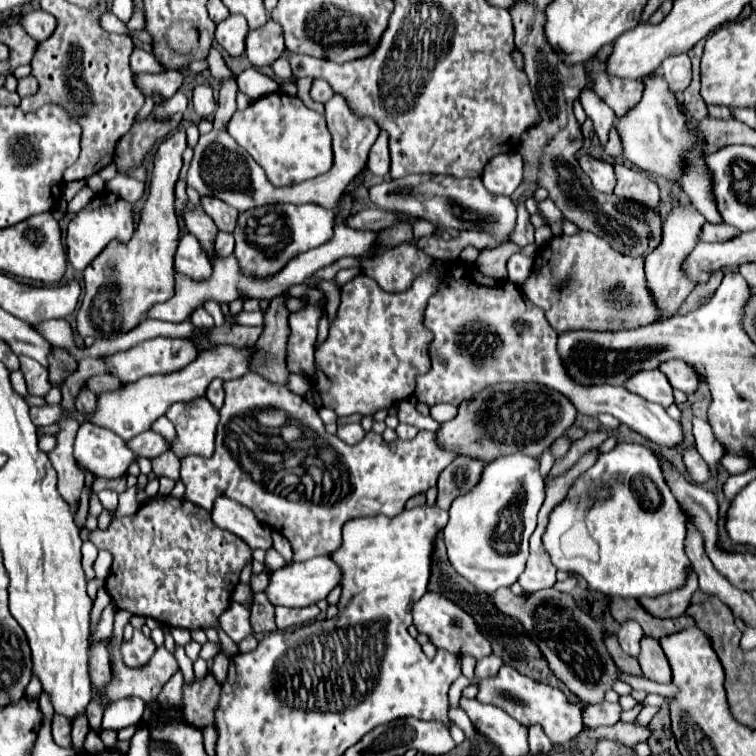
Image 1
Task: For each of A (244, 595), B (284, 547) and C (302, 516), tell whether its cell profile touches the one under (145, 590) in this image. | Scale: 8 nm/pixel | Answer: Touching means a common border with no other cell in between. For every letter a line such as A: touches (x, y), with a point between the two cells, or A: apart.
A: touches (232, 591)
B: apart
C: touches (197, 504)

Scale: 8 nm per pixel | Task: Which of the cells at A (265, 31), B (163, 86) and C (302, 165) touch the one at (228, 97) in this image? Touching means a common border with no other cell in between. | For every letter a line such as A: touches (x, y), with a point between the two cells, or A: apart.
A: apart
B: apart
C: touches (230, 119)

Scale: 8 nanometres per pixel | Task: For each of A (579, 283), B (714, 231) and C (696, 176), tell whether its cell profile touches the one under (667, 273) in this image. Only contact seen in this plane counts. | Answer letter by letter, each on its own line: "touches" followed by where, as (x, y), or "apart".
A: touches (648, 291)
B: touches (700, 230)
C: touches (699, 211)

